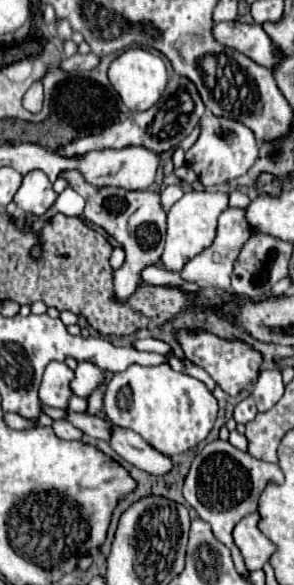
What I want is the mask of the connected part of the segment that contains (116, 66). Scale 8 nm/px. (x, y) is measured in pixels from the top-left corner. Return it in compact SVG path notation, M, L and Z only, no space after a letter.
M128 48L110 64L108 80L114 86L114 90L120 94L122 102L132 112L142 112L142 110L152 108L162 96L168 82L168 72L166 72L164 60L158 54L152 54L144 48Z

